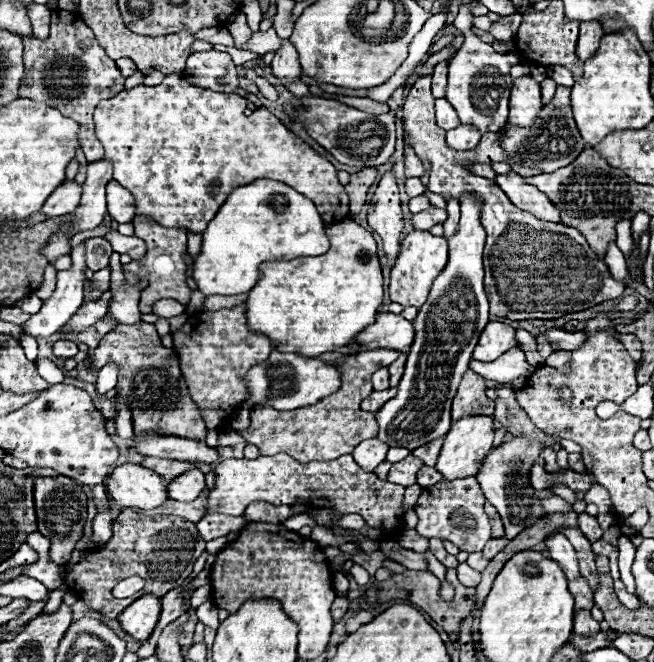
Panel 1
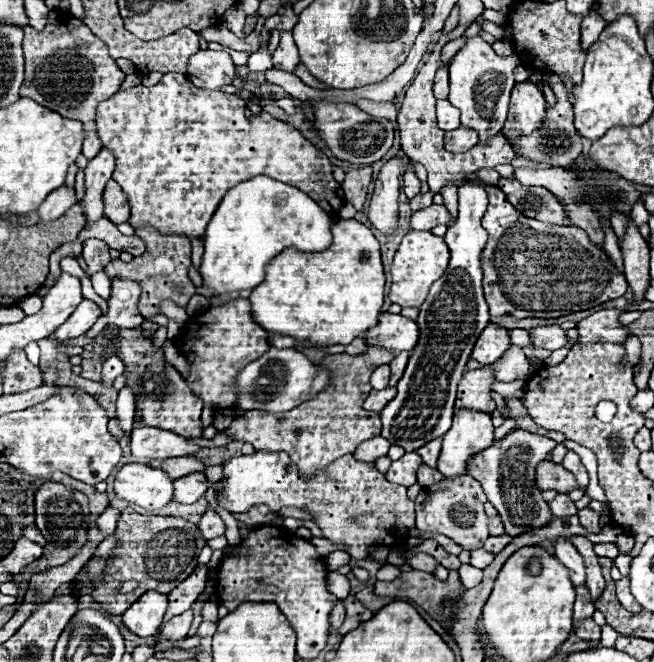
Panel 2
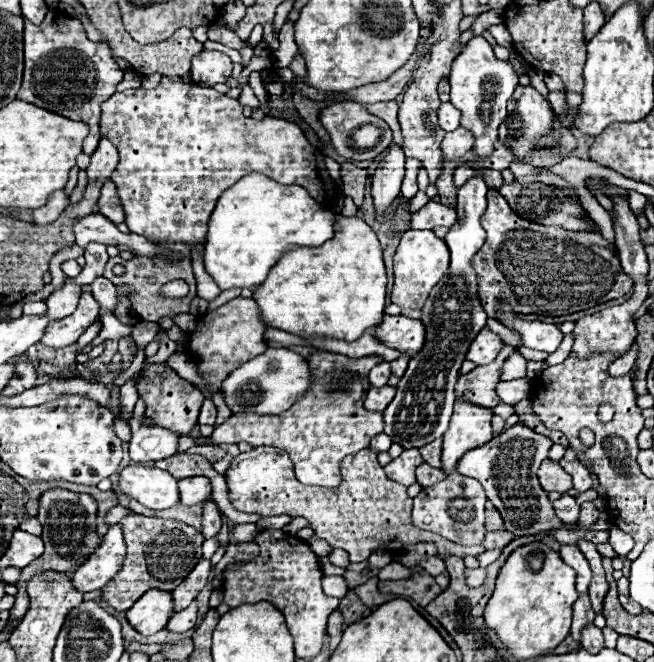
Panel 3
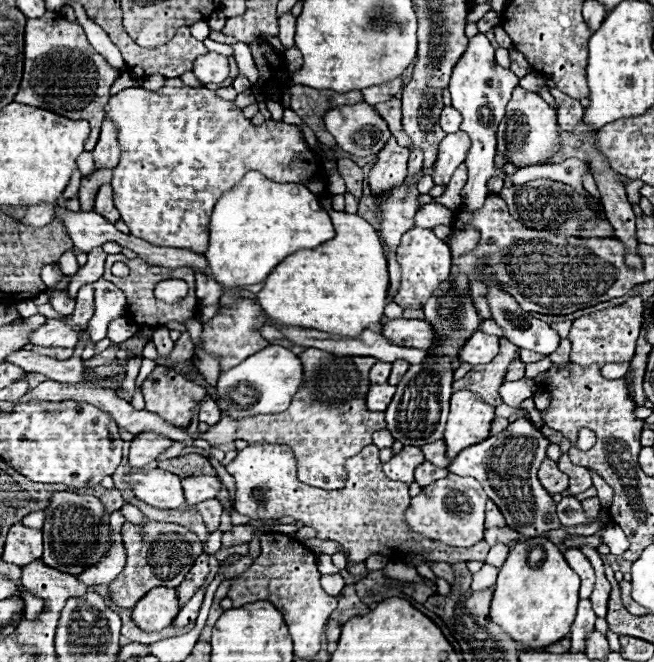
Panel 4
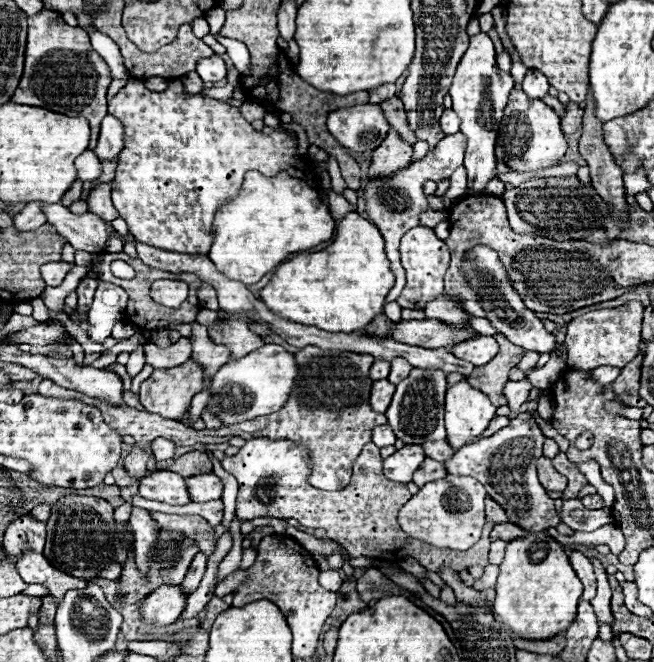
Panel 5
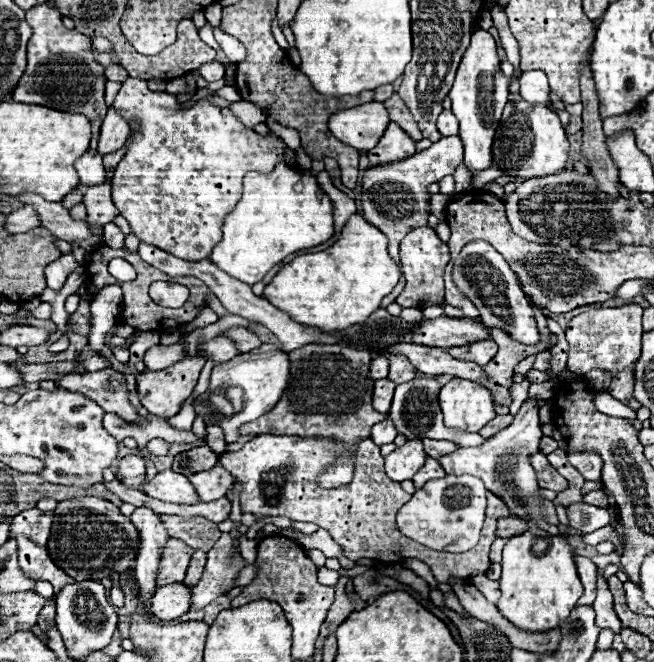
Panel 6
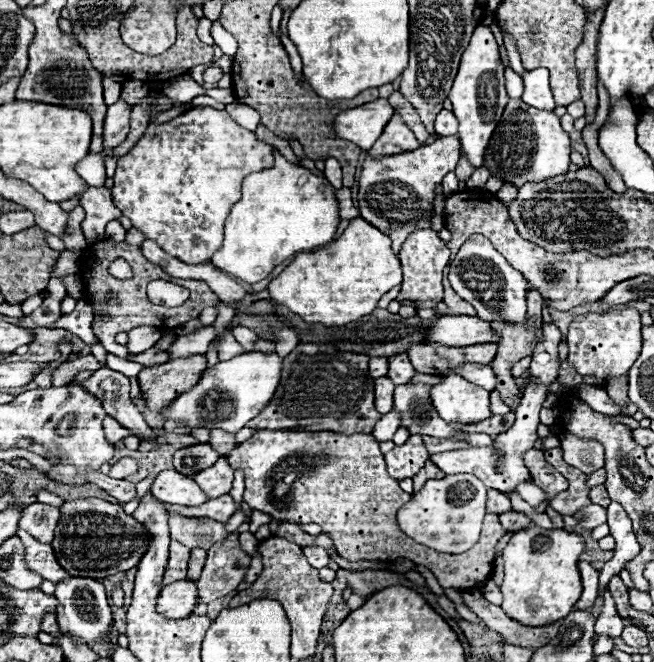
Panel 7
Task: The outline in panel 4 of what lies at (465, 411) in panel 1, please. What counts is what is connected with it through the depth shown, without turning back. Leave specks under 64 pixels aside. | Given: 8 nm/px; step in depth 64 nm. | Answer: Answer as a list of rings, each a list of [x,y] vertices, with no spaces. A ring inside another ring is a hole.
[[[500,338],[498,356],[484,366],[472,366],[472,370],[464,378],[454,382],[454,390],[468,388],[470,392],[478,394],[484,402],[488,402],[492,406],[500,406],[502,398],[498,394],[498,388],[504,382],[510,362],[514,362],[518,358],[520,358],[520,348],[514,346],[512,342],[508,342],[506,338]]]

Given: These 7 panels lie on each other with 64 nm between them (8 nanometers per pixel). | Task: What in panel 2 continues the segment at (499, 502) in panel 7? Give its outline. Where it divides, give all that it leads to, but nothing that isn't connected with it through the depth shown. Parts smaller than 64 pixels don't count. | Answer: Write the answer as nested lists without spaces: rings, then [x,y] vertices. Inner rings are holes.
[[[486,502],[486,516],[488,516],[488,528],[490,528],[490,536],[504,534],[502,520],[500,520],[500,516],[496,514],[496,508],[494,508],[490,502]]]

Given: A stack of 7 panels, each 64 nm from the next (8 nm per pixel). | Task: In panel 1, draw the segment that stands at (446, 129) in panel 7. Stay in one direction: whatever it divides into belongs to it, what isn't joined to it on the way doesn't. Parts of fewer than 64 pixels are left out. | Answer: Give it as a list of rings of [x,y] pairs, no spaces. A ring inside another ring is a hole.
[[[446,98],[436,100],[436,120],[438,120],[438,126],[444,130],[452,130],[460,126],[460,118],[456,110],[452,110],[452,104]]]

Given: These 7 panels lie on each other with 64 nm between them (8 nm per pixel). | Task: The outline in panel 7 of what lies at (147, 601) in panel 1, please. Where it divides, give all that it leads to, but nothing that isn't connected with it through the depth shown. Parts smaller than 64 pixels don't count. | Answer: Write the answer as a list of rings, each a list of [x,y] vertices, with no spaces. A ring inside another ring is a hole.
[[[180,580],[180,582],[172,582],[162,588],[156,610],[170,620],[180,620],[180,618],[190,616],[194,612],[196,604],[198,604],[196,582]]]

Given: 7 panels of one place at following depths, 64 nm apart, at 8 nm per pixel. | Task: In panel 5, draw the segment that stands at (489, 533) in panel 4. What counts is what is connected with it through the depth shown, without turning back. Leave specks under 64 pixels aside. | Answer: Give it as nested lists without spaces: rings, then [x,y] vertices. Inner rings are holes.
[[[502,522],[502,524],[496,524],[494,530],[492,530],[492,540],[514,540],[514,538],[520,538],[520,536],[526,536],[526,532],[516,526],[514,522]]]

